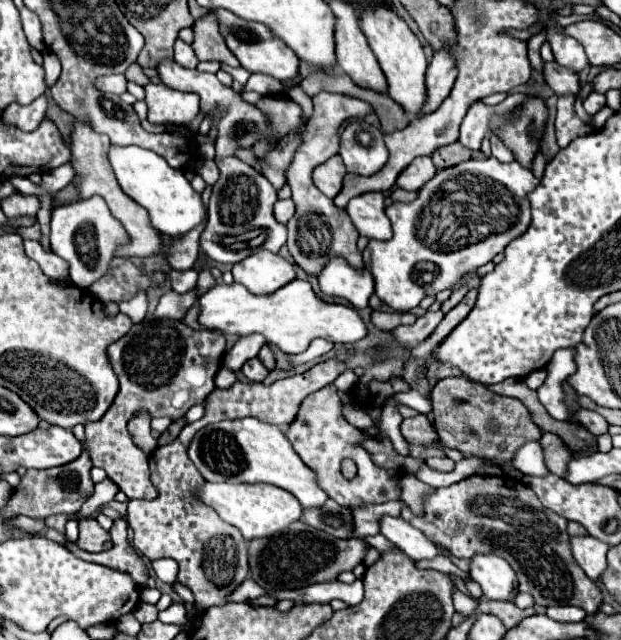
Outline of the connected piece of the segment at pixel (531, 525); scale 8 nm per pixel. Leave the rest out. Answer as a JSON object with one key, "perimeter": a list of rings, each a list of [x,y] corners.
{"perimeter":[[[473,475],[467,477],[455,485],[437,489],[435,493],[425,497],[425,515],[417,517],[411,513],[411,509],[403,509],[401,517],[409,521],[413,527],[423,531],[433,543],[445,545],[455,557],[471,559],[475,555],[499,555],[503,557],[519,579],[519,591],[531,593],[535,603],[541,607],[549,605],[575,605],[585,609],[589,615],[597,611],[597,605],[603,601],[603,595],[599,587],[581,573],[581,567],[571,555],[571,539],[567,535],[567,519],[549,511],[541,505],[539,497],[533,493],[533,489],[521,481],[511,481],[509,477],[481,477]]]}

